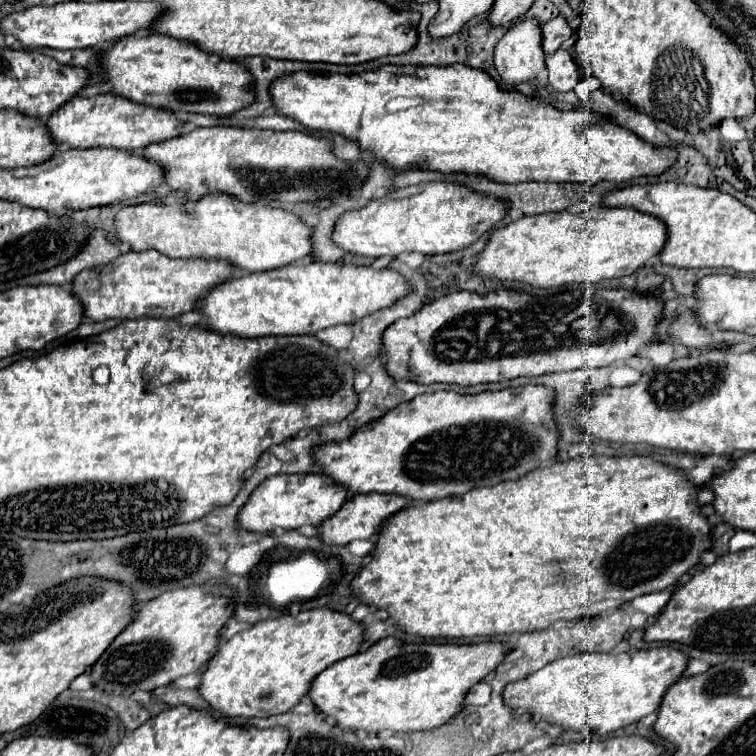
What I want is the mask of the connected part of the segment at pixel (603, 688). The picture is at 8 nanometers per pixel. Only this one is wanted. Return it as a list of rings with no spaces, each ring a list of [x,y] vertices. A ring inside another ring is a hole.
[[[671,646],[635,650],[631,654],[581,652],[549,662],[525,680],[509,684],[503,698],[507,706],[525,708],[535,720],[553,722],[565,730],[609,734],[657,712],[667,688],[683,676],[687,664],[689,656]]]

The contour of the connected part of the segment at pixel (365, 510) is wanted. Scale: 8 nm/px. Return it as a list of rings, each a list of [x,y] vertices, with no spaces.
[[[355,494],[355,498],[347,500],[343,508],[323,522],[323,534],[319,536],[329,546],[345,546],[353,540],[365,540],[381,532],[383,522],[391,518],[395,512],[403,510],[411,504],[411,498],[397,496],[397,494]]]

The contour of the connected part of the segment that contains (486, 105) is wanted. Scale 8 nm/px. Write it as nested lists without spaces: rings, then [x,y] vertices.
[[[455,64],[451,68],[443,68],[443,66],[381,66],[379,70],[369,70],[369,72],[361,72],[361,74],[309,74],[309,72],[295,72],[289,76],[283,76],[279,80],[275,80],[275,84],[271,86],[271,94],[273,94],[273,102],[279,114],[285,114],[297,122],[301,122],[305,128],[309,130],[317,130],[317,132],[333,132],[333,134],[343,134],[345,138],[357,140],[361,144],[363,150],[371,150],[377,158],[385,160],[391,168],[425,168],[425,170],[439,170],[439,172],[475,172],[475,174],[485,174],[487,178],[493,178],[497,182],[527,182],[527,180],[535,180],[535,182],[581,182],[581,184],[589,184],[595,186],[603,180],[609,182],[627,182],[639,176],[659,176],[665,170],[669,170],[675,164],[675,148],[669,146],[653,146],[651,142],[645,142],[641,136],[637,136],[635,132],[619,126],[615,120],[611,118],[603,118],[601,114],[587,110],[587,108],[575,108],[571,112],[563,112],[553,108],[549,102],[545,102],[543,98],[529,98],[523,96],[519,92],[511,92],[511,90],[501,90],[499,84],[487,74],[487,72],[479,72],[477,68],[467,68],[461,64]]]

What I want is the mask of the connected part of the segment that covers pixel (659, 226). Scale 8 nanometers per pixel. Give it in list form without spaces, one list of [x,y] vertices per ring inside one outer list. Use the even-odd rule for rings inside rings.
[[[587,206],[579,212],[549,212],[523,216],[493,232],[489,244],[479,254],[475,272],[497,280],[519,280],[539,288],[553,286],[581,286],[589,282],[601,282],[611,278],[623,278],[643,268],[647,260],[657,256],[667,242],[667,228],[663,220],[643,214],[631,208],[609,208],[609,206]]]

